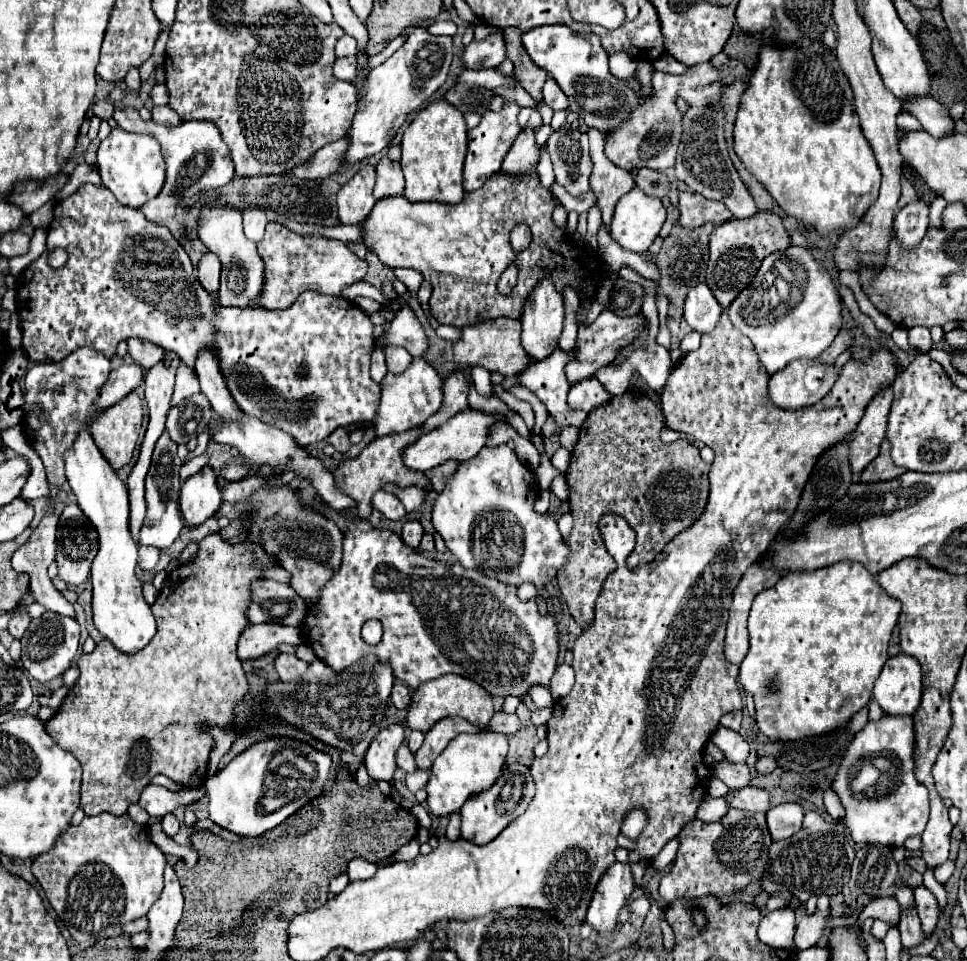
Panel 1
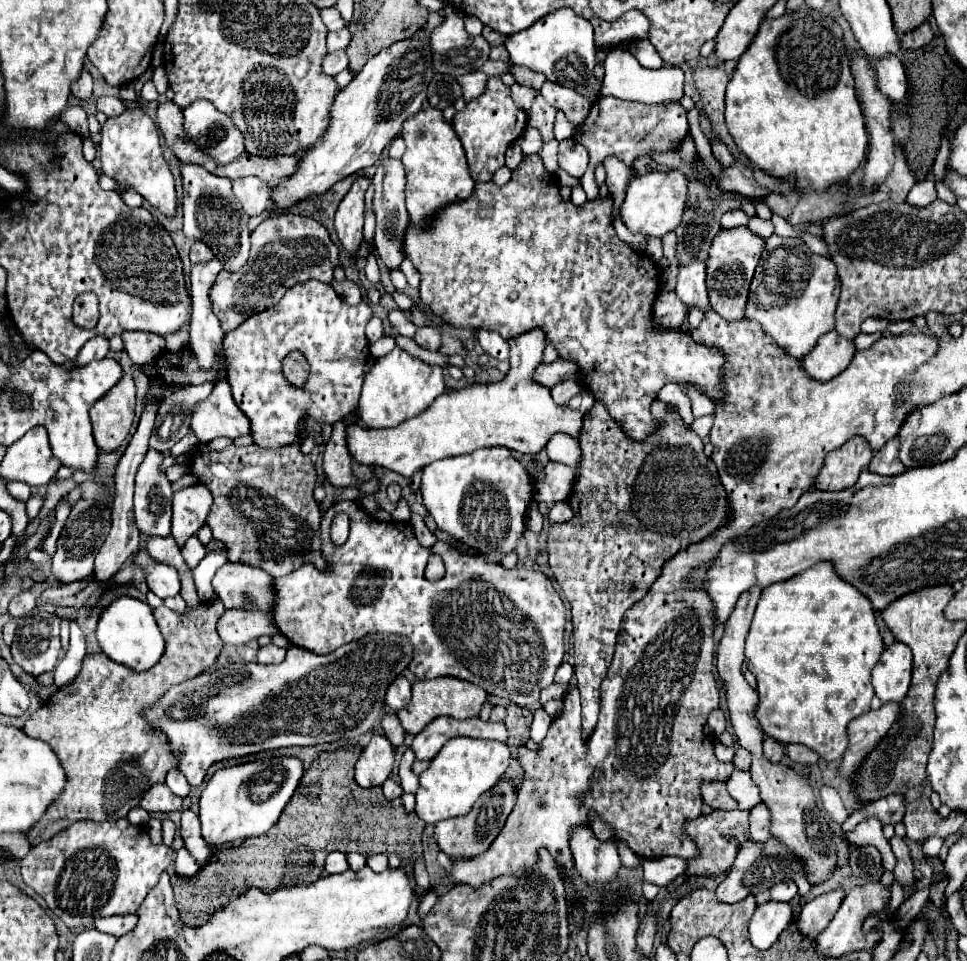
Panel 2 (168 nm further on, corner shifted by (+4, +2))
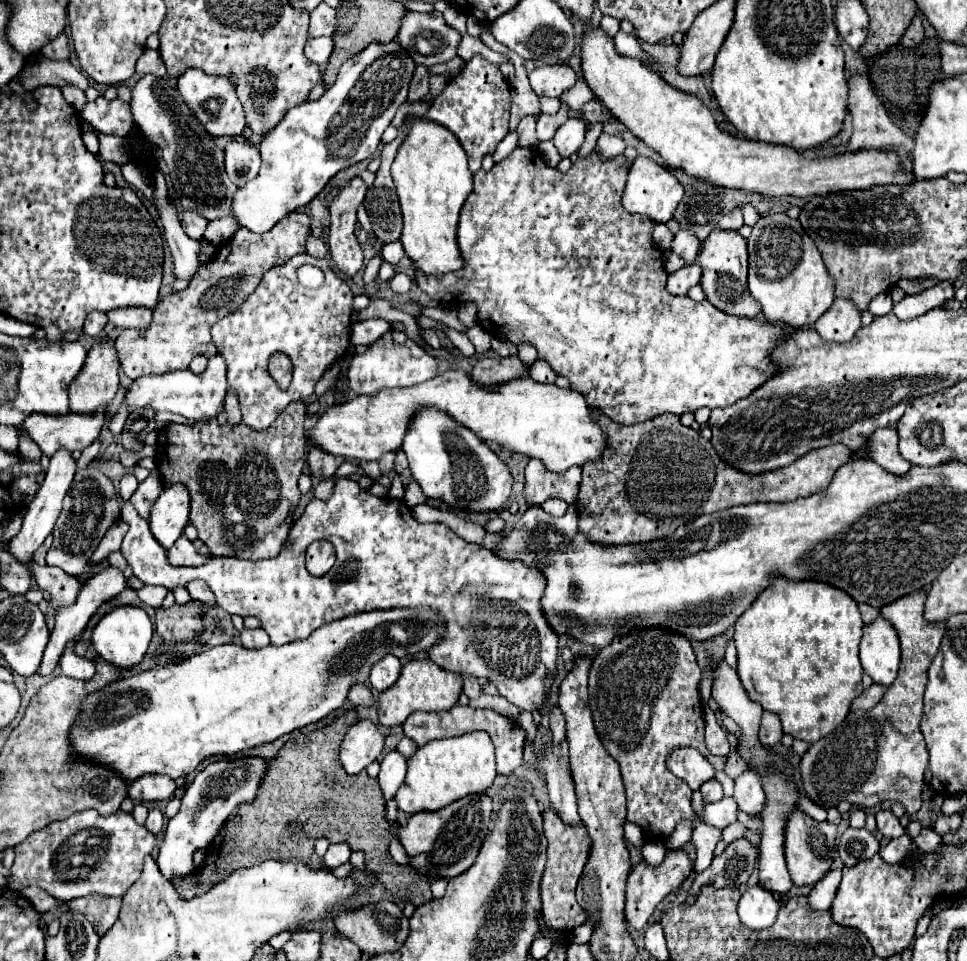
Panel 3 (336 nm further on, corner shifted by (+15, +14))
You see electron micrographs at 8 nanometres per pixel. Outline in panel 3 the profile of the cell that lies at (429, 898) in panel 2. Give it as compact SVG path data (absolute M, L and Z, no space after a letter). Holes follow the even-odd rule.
M393 840L390 843L389 852L396 863L402 865L407 864L408 855L399 841Z

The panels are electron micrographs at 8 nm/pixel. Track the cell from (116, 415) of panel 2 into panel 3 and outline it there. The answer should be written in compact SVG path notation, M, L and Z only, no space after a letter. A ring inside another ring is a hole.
M112 342L92 344L80 376L70 382L70 410L88 414L98 406L108 406L118 392L120 362Z

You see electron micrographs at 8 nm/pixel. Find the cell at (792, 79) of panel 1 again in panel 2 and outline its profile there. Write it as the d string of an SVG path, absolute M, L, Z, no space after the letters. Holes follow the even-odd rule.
M807 4L777 20L763 20L755 40L739 58L727 86L725 120L735 146L749 162L769 176L781 180L793 178L795 190L825 192L827 188L845 182L867 158L869 136L861 106L855 100L853 76L839 24L835 24L833 18L811 10Z

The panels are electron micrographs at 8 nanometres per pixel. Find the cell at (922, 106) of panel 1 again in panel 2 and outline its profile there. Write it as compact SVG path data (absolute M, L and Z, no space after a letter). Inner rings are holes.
M885 56L881 62L875 64L875 70L881 92L887 94L891 100L903 104L903 100L907 100L909 84L901 60L897 56Z

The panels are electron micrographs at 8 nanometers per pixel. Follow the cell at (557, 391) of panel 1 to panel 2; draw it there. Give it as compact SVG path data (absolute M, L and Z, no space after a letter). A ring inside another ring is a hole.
M477 328L475 330L475 340L493 358L497 358L497 360L509 360L509 344L497 332L491 332L491 330L485 330L485 328Z

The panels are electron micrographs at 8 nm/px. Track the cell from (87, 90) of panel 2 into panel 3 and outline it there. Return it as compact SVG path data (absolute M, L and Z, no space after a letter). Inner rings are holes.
M62 32L56 40L52 40L52 44L46 44L42 48L42 54L46 58L52 58L52 60L68 60L68 38L66 38L66 34Z

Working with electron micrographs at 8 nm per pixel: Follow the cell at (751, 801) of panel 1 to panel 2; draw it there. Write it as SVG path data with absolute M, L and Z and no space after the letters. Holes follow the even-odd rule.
M725 782L703 784L701 794L703 794L703 802L709 804L713 810L735 810L737 808L735 798L731 798L731 794L725 788Z

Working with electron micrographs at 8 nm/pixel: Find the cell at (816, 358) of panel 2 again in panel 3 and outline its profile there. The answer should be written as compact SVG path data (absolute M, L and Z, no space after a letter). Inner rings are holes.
M834 300L832 308L816 322L816 332L828 342L850 340L862 328L860 314L862 310L856 308L852 300Z

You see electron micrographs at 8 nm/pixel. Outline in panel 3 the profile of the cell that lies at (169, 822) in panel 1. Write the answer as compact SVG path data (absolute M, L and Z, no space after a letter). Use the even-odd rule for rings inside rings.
M154 808L154 810L150 810L150 814L148 814L148 820L146 820L146 828L152 832L152 834L158 834L160 830L162 830L162 822L164 822L164 816L162 816L162 812L158 810L158 808Z

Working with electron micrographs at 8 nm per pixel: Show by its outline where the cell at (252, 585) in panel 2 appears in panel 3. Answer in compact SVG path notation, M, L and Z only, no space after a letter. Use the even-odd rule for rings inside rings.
M180 536L172 548L168 548L168 564L172 566L202 566L210 556L202 556L194 550L192 542L186 536Z

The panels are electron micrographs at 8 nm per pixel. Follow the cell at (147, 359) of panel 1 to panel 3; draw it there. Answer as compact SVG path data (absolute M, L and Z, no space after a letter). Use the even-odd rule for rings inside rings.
M116 308L108 312L108 320L118 328L146 328L152 322L150 308Z

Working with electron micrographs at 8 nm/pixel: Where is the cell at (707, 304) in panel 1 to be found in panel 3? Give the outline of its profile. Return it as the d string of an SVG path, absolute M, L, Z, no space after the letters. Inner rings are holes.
M678 230L674 240L672 240L672 252L676 252L678 256L682 256L686 260L686 264L696 262L698 250L700 250L700 240L696 238L694 232L688 230Z

